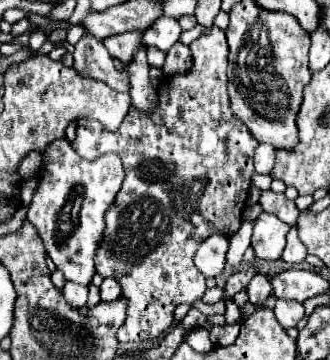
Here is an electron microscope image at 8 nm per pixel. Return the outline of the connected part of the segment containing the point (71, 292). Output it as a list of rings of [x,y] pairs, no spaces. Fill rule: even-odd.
[[[65,280],[63,296],[67,298],[67,302],[69,302],[73,308],[83,308],[85,302],[87,302],[87,286],[71,284],[71,280]]]

